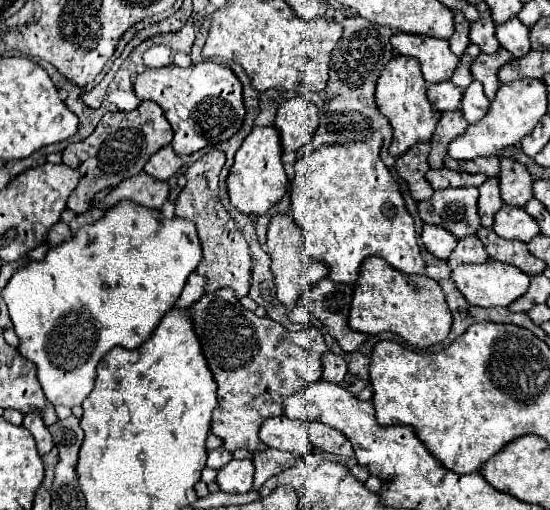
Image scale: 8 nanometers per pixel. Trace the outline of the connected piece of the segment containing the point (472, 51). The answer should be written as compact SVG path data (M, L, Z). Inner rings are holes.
M470 44L468 48L466 48L466 52L462 54L462 58L460 58L460 64L458 64L458 68L454 70L454 74L452 74L452 82L458 86L458 88L468 88L468 84L472 82L472 74L470 74L470 64L474 62L474 58L480 54L480 48L476 46L476 44Z

